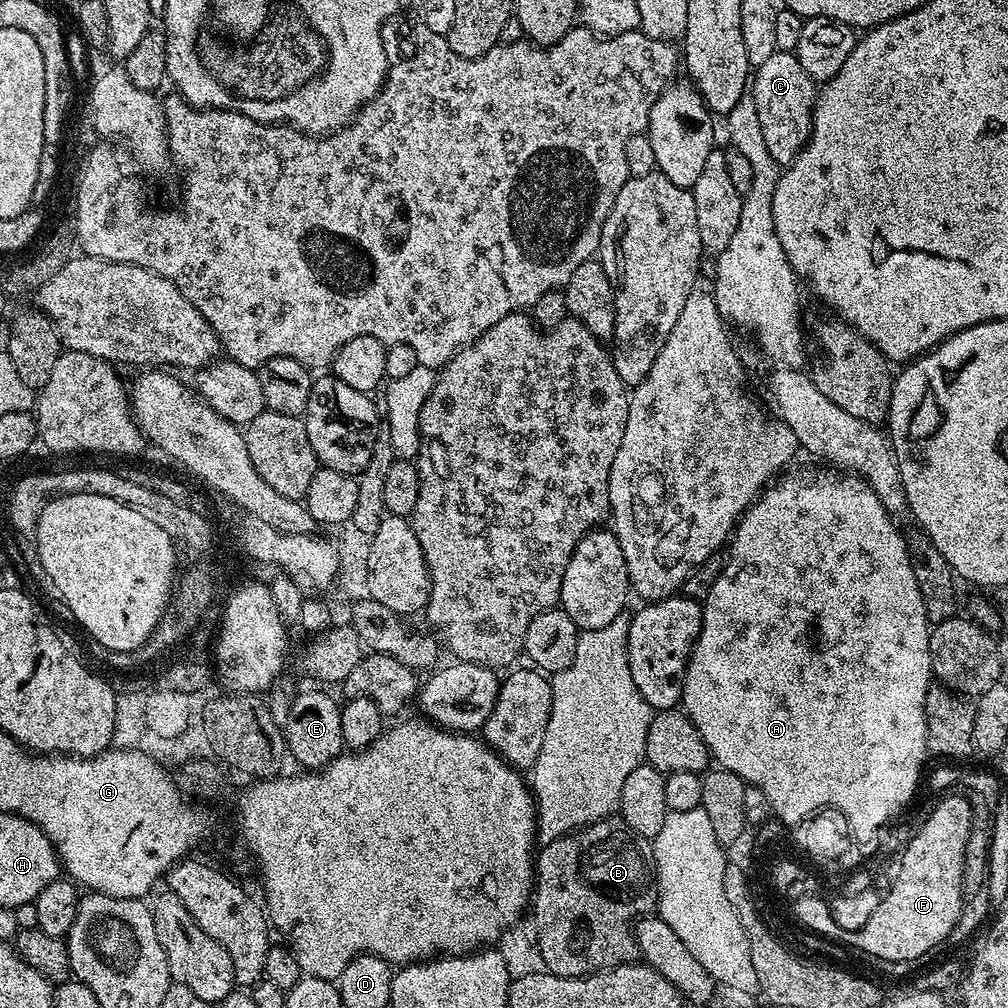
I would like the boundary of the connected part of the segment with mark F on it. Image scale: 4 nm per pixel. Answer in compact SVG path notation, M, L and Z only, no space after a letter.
M941 795L940 801L932 808L932 813L924 820L924 825L912 836L912 841L904 848L900 856L900 869L896 872L896 881L888 893L880 897L877 909L869 916L869 920L860 929L862 946L859 951L874 956L877 961L889 960L902 962L919 961L919 956L927 954L931 948L947 941L951 932L959 922L959 914L964 906L964 859L966 858L966 842L972 833L972 802L967 795Z

